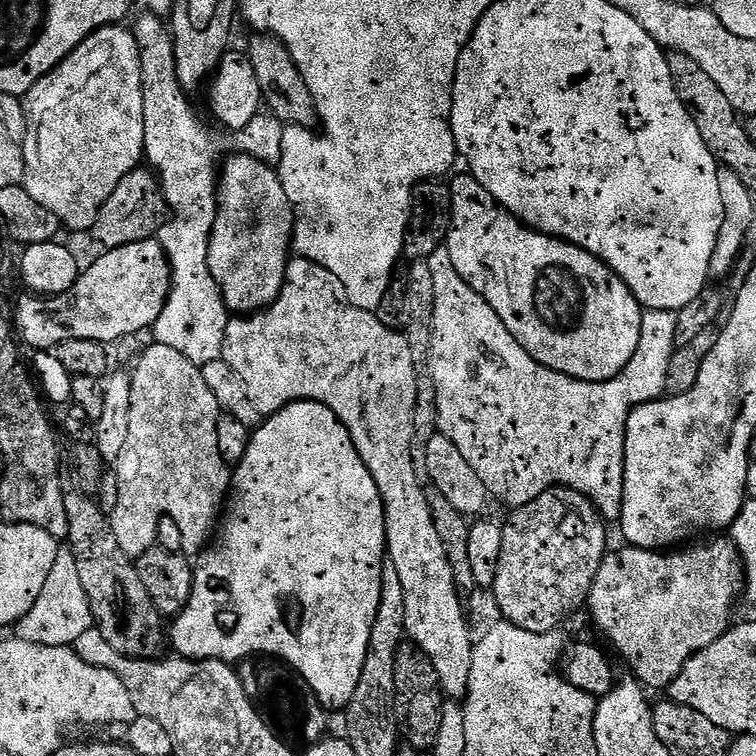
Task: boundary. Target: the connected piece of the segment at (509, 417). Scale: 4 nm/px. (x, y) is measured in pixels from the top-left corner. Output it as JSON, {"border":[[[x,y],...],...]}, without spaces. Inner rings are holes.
{"border":[[[441,246],[438,250],[434,250],[434,254],[428,257],[426,263],[430,270],[430,278],[434,278],[434,286],[432,287],[434,310],[432,311],[430,353],[432,352],[432,380],[436,383],[436,424],[440,427],[437,428],[439,435],[450,438],[450,442],[454,442],[454,446],[458,446],[458,450],[462,450],[462,455],[466,458],[466,462],[470,462],[470,466],[474,466],[475,472],[478,473],[478,478],[482,478],[482,482],[488,487],[489,493],[495,499],[497,496],[498,499],[512,504],[511,506],[529,504],[534,502],[534,498],[538,498],[546,490],[559,486],[570,488],[572,491],[580,492],[588,497],[595,504],[596,508],[599,509],[600,515],[604,517],[605,521],[619,521],[622,502],[624,501],[626,422],[635,408],[643,404],[649,404],[651,400],[661,399],[665,395],[666,370],[670,370],[670,358],[676,353],[678,347],[676,343],[676,331],[678,330],[676,313],[667,312],[666,310],[645,311],[642,320],[642,338],[638,344],[638,350],[634,354],[634,358],[630,358],[628,365],[614,378],[603,380],[602,382],[575,380],[566,374],[555,372],[546,366],[542,366],[526,351],[510,334],[510,330],[506,330],[502,318],[498,318],[498,314],[485,302],[483,296],[478,295],[460,277],[458,270],[454,270],[454,262],[450,260],[450,250],[447,246]]]}

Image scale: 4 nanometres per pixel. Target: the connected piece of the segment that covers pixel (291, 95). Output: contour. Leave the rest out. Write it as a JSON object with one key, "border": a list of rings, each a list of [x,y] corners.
{"border":[[[256,34],[253,37],[246,45],[246,51],[254,66],[254,75],[258,78],[260,87],[260,98],[267,111],[285,125],[297,124],[303,128],[312,128],[318,120],[316,103],[310,94],[310,86],[306,86],[306,78],[302,78],[290,50],[277,36]]]}

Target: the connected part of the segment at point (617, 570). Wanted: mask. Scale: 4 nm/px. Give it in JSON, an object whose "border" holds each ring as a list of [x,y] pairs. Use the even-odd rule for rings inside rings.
{"border":[[[712,538],[709,544],[700,544],[697,548],[685,547],[683,550],[623,546],[617,552],[612,550],[605,555],[592,592],[588,595],[586,608],[592,611],[593,622],[620,651],[621,658],[636,670],[635,679],[645,689],[667,689],[691,656],[698,654],[698,650],[706,650],[710,642],[718,642],[718,638],[722,638],[722,634],[726,634],[734,623],[732,611],[736,608],[736,599],[746,588],[744,562],[731,539],[716,539],[720,538]]]}

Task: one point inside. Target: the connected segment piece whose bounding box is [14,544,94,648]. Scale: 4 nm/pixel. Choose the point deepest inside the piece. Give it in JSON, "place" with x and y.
{"place":[61,615]}

